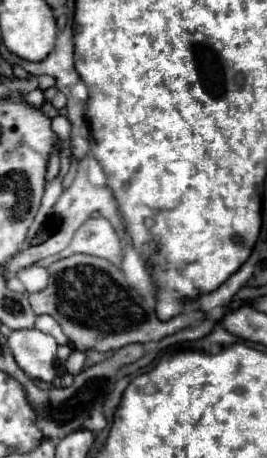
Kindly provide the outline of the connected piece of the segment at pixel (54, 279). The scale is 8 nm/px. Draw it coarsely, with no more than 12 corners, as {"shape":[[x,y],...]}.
{"shape":[[71,255],[29,295],[81,351],[161,341],[205,319],[169,321],[113,263]]}

